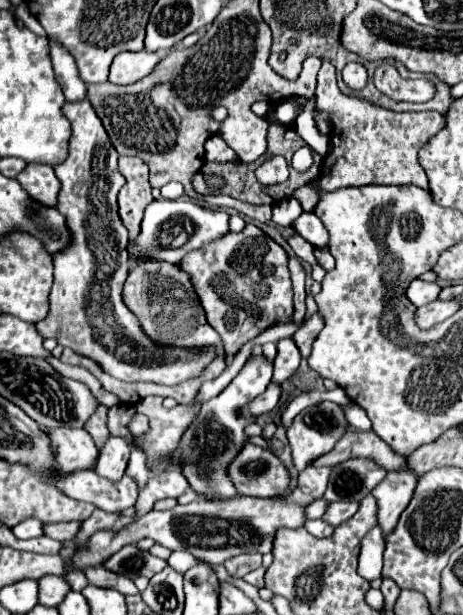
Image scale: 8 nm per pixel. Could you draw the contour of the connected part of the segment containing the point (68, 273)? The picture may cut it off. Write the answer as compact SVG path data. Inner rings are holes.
M88 100L82 102L66 102L64 114L72 124L72 136L70 136L70 148L68 158L54 166L56 176L60 178L62 190L58 194L58 210L66 216L68 230L72 234L72 242L64 250L58 250L54 256L54 286L50 292L50 314L46 320L42 320L36 330L44 338L54 338L60 346L72 348L76 354L88 356L96 360L108 374L112 374L118 380L124 382L140 382L150 380L166 386L180 384L192 376L198 376L206 364L212 362L214 350L186 350L186 348L164 348L156 346L140 328L138 320L130 314L130 310L124 306L120 298L120 290L124 280L128 278L128 230L120 222L118 214L118 192L124 186L124 178L118 170L118 152L112 146L100 118L96 116L92 104Z

